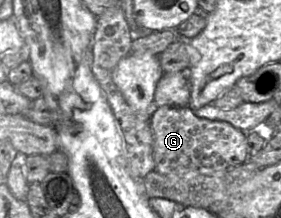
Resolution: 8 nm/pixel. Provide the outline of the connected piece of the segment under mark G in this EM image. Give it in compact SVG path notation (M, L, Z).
M186 107L153 108L150 116L155 171L163 175L212 175L248 160L247 134L228 122L199 118Z

